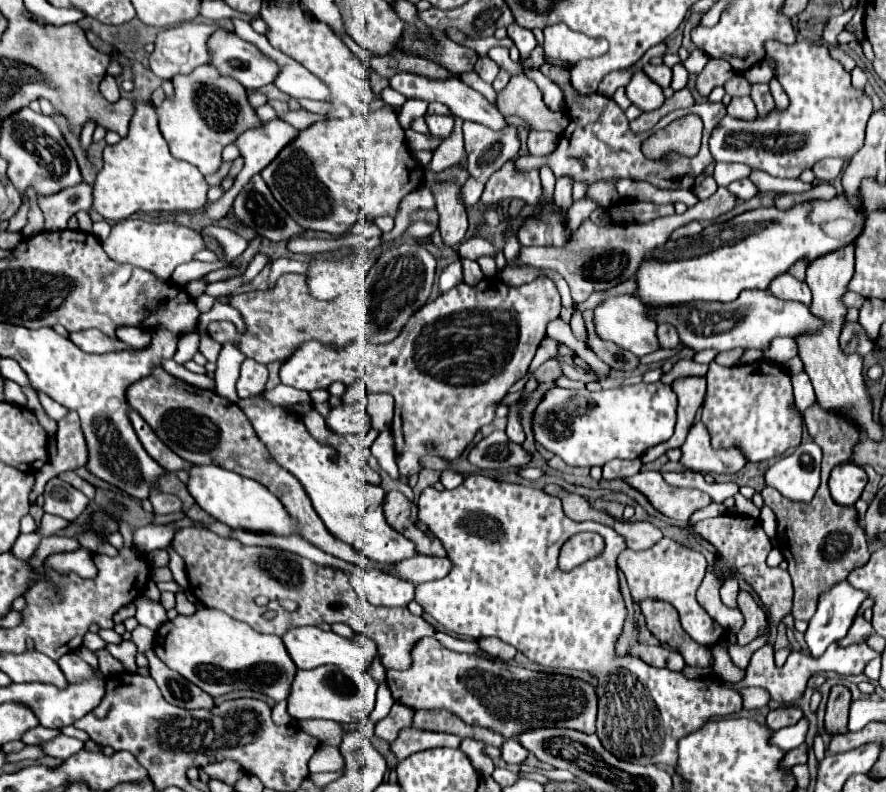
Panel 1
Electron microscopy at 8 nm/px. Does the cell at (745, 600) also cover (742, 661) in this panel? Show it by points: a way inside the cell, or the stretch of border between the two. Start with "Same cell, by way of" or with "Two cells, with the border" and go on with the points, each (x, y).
Two cells, with the border (737, 642), (740, 646), (746, 646), (750, 644), (752, 641), (758, 639), (758, 637), (764, 636), (765, 634), (769, 633)

